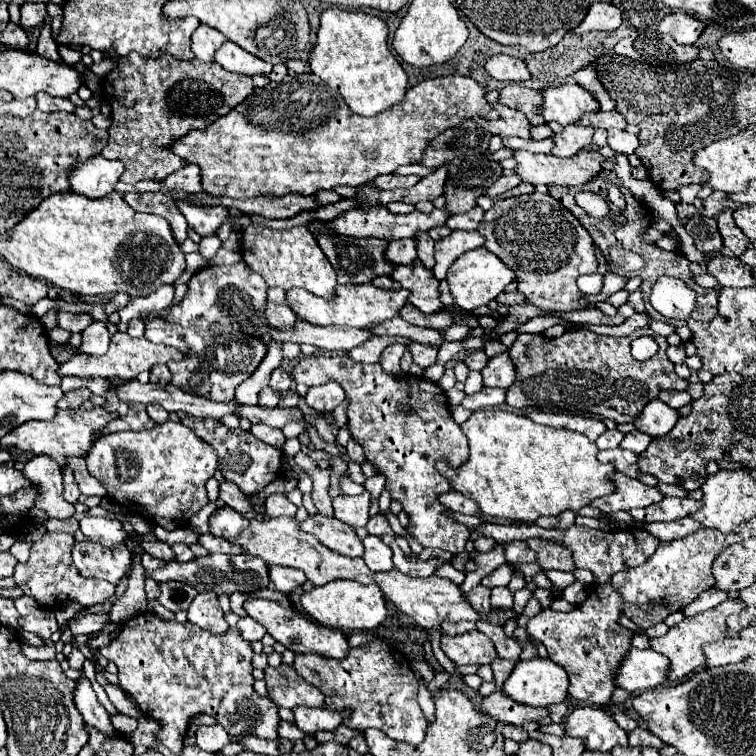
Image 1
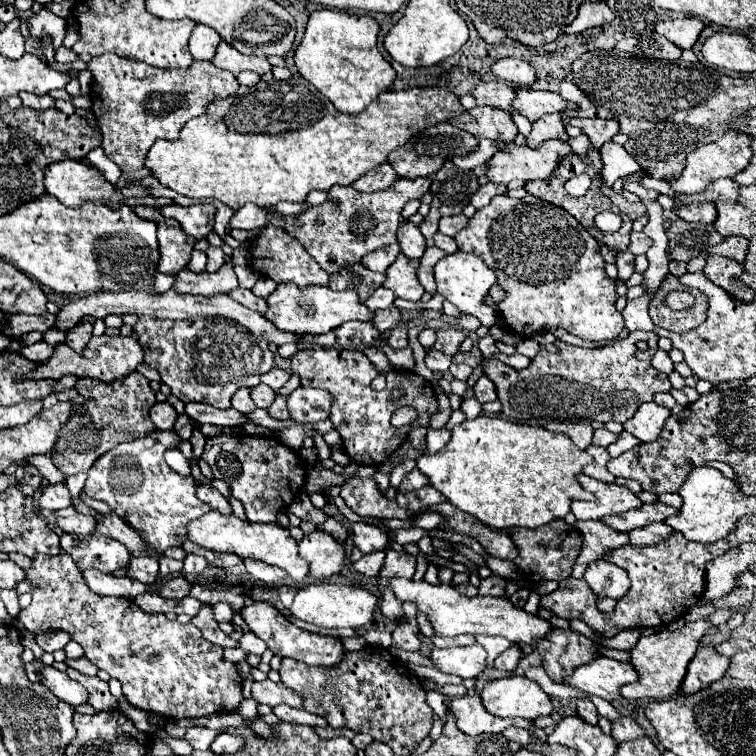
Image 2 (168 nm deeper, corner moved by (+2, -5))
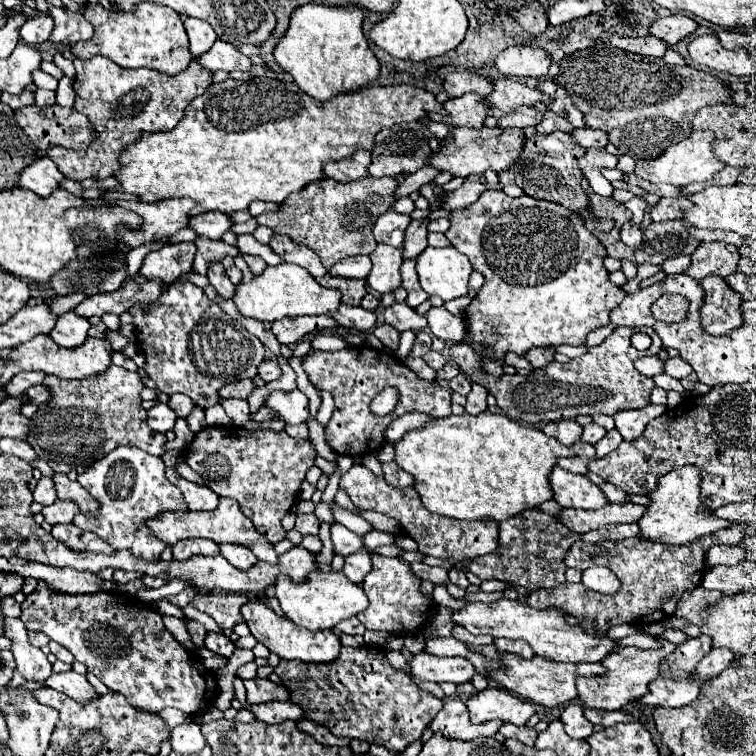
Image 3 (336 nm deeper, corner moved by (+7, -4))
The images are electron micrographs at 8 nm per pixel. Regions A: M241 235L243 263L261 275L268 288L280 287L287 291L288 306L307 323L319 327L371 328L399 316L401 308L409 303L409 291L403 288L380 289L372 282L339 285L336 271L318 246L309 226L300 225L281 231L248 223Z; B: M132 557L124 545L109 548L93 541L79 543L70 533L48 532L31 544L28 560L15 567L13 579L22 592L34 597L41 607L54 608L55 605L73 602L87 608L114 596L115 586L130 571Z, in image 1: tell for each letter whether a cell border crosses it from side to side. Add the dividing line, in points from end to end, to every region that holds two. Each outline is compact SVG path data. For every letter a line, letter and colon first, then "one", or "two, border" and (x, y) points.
A: two, border (338, 283), (335, 295), (330, 298), (303, 287), (287, 291)
B: two, border (75, 542), (71, 548), (71, 558), (75, 568), (85, 577), (107, 580), (114, 586)

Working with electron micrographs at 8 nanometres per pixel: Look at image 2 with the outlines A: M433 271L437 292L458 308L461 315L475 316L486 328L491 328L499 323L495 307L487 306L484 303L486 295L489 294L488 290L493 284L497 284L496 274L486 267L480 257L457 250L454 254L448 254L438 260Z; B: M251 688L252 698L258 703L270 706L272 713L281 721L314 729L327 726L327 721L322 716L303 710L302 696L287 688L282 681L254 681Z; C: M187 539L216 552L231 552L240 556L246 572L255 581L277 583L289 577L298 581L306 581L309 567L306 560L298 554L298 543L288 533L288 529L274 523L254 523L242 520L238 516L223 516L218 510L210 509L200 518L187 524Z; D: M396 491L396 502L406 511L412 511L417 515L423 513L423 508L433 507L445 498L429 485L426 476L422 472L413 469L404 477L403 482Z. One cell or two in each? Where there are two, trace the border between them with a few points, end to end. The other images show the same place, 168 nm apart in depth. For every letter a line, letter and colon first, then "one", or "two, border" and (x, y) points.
A: one
B: two, border (272, 708), (282, 702), (292, 707), (301, 708)
C: two, border (242, 559), (249, 557), (265, 561), (280, 567), (287, 576)
D: two, border (428, 484), (426, 483), (409, 491), (398, 490)

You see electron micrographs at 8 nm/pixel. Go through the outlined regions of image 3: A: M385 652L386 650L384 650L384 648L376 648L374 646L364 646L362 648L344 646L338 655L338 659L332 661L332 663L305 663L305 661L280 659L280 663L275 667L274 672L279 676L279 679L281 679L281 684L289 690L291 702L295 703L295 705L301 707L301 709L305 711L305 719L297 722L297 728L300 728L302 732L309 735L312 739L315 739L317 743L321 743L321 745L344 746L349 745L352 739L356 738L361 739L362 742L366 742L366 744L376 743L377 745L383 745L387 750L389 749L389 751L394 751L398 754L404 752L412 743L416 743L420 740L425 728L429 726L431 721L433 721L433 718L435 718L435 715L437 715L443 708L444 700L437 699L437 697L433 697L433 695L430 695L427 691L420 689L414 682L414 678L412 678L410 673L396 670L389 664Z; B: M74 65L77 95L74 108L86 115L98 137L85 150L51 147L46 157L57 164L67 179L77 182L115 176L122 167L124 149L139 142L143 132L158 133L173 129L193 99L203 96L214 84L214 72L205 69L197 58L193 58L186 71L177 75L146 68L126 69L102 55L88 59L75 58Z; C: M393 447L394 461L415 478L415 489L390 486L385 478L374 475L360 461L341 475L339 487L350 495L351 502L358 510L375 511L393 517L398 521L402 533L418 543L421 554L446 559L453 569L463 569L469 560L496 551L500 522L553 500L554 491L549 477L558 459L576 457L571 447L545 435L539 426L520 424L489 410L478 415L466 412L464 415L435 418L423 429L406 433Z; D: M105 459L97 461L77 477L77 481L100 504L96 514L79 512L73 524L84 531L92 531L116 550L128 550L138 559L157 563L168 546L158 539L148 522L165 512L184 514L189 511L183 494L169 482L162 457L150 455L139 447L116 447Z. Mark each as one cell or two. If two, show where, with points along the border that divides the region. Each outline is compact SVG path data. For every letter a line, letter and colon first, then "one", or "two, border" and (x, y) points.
A: two, border (305, 718), (307, 717), (323, 724), (336, 736), (347, 736), (351, 740)
B: one
C: two, border (415, 489), (420, 496), (420, 501), (432, 512), (467, 520), (495, 521), (498, 524)
D: one

